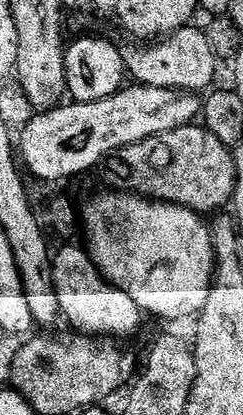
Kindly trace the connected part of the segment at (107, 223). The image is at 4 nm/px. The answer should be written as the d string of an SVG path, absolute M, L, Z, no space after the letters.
M123 189L114 190L107 191L104 195L97 196L96 199L89 200L84 207L81 207L81 227L87 230L87 243L85 242L85 247L91 259L95 262L96 271L107 280L110 286L116 287L118 291L129 293L129 297L133 297L133 301L137 301L139 310L148 316L156 315L159 319L187 319L190 315L191 318L198 316L205 303L209 301L211 282L215 279L215 269L217 266L213 237L211 236L208 220L202 214L191 211L189 208L181 206L181 204L159 202L158 199L145 199L141 195L128 193Z

